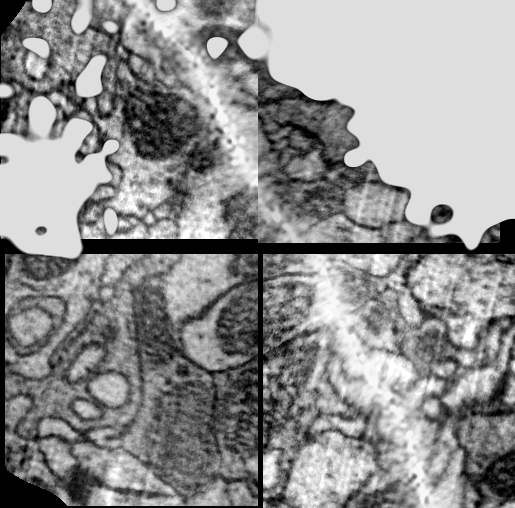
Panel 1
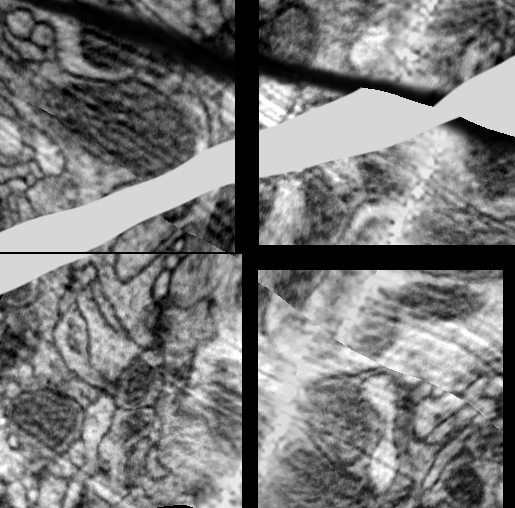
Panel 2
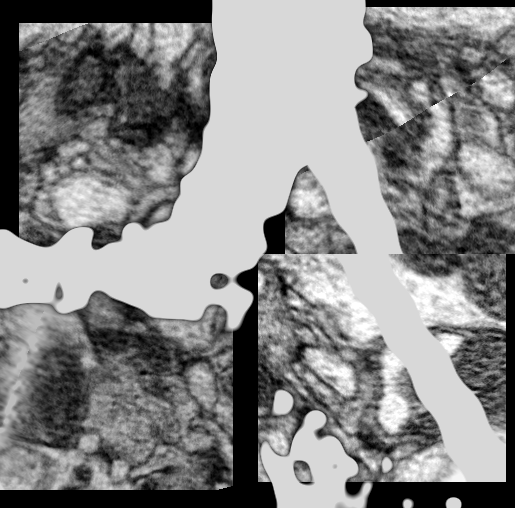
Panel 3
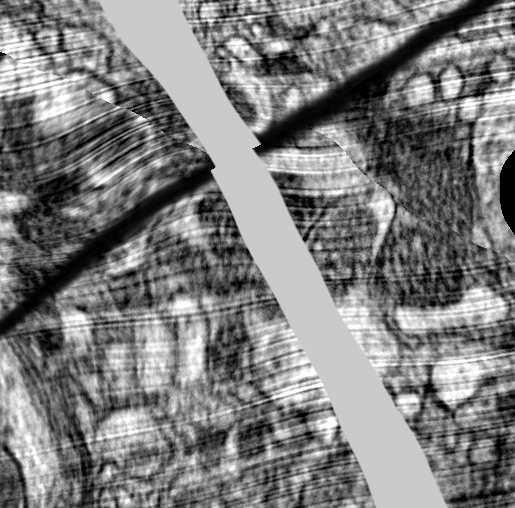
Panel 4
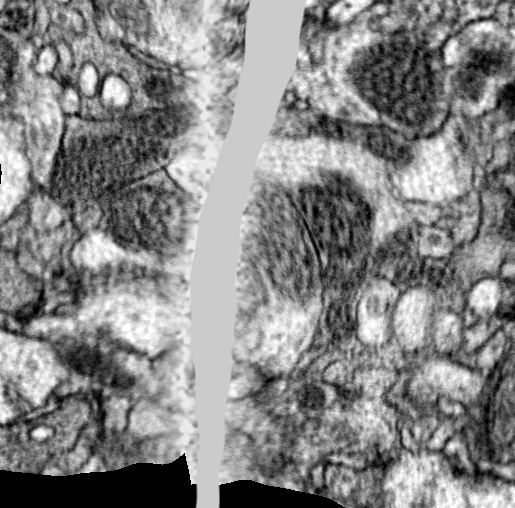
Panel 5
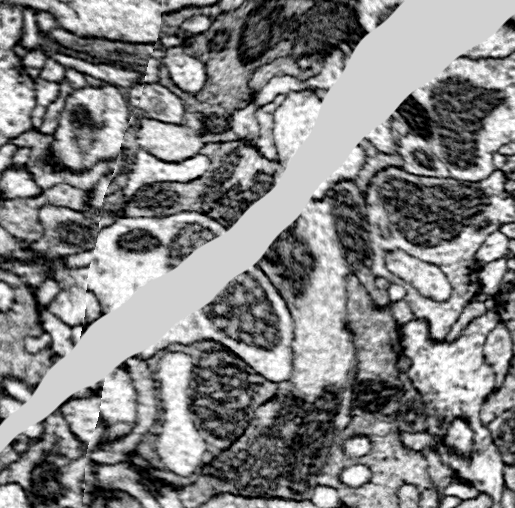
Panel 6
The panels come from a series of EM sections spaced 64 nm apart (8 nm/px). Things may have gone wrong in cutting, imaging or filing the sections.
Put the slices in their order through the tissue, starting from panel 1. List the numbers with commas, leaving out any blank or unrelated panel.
1, 5, 4, 6, 3, 2

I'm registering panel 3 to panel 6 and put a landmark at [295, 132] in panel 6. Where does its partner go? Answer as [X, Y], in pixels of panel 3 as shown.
[88, 198]

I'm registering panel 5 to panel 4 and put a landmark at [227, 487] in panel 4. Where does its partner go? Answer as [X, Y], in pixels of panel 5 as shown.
[332, 429]

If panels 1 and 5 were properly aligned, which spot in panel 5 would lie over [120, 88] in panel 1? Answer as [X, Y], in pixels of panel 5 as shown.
[416, 37]

